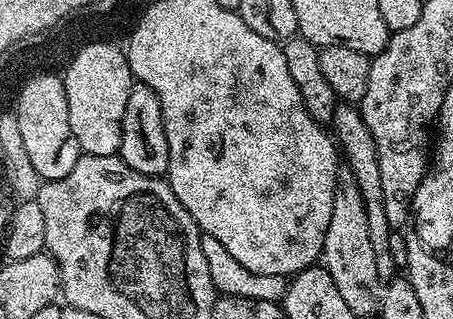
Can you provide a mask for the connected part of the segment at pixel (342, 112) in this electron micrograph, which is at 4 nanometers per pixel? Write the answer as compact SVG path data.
M338 103L331 125L335 143L343 153L343 160L349 163L348 175L359 186L359 194L363 194L363 206L367 210L367 230L371 233L371 247L375 249L375 270L379 270L382 282L388 282L398 275L399 267L390 253L390 237L392 231L387 222L387 214L383 211L383 185L379 175L379 158L375 154L375 138L371 138L371 130L367 130L367 122L363 122L360 107Z

